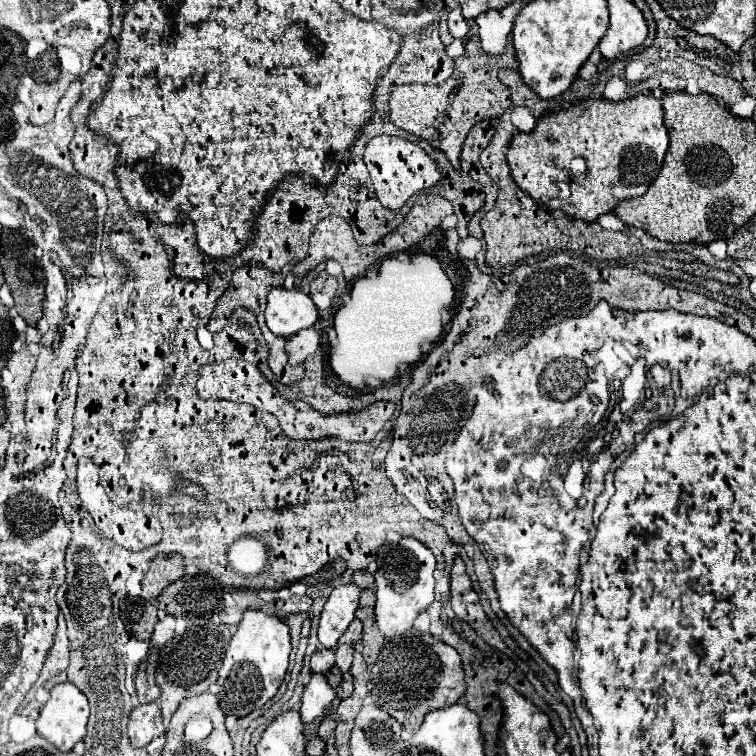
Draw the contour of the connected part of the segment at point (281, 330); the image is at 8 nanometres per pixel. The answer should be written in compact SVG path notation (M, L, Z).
M274 288L268 296L266 324L282 338L290 338L318 320L318 310L308 294L292 288Z

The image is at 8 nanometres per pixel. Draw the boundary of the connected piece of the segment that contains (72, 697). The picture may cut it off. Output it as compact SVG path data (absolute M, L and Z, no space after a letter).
M70 682L58 684L36 720L38 734L52 742L60 752L70 752L86 736L88 700Z

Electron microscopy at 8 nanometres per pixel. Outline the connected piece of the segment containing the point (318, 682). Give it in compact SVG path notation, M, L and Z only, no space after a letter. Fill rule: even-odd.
M312 674L310 682L304 688L302 694L302 722L312 722L320 718L326 710L326 706L336 698L334 688L328 684L328 678L324 674Z

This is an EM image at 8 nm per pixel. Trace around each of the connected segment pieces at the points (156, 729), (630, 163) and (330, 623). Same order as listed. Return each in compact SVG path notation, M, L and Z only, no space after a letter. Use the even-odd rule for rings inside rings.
M156 702L150 704L142 704L136 706L130 712L130 722L128 722L128 736L134 748L142 748L146 746L152 738L162 736L164 724L162 724L162 714L160 714L160 706Z
M638 94L634 98L620 100L620 102L610 102L606 98L584 100L580 102L580 110L576 108L576 102L574 102L568 110L544 114L530 134L520 132L512 138L508 154L506 154L510 174L514 182L518 184L518 188L526 192L530 198L534 198L534 202L546 208L548 212L562 210L566 216L594 222L598 216L612 212L620 202L642 196L648 190L648 186L654 182L654 178L658 176L664 162L666 148L668 148L668 132L662 122L660 106L662 106L660 100L654 98L652 94ZM572 158L586 160L586 178L582 186L576 186L570 178Z
M356 584L336 586L324 604L318 626L318 640L324 648L334 648L338 638L346 632L358 610L360 588Z

